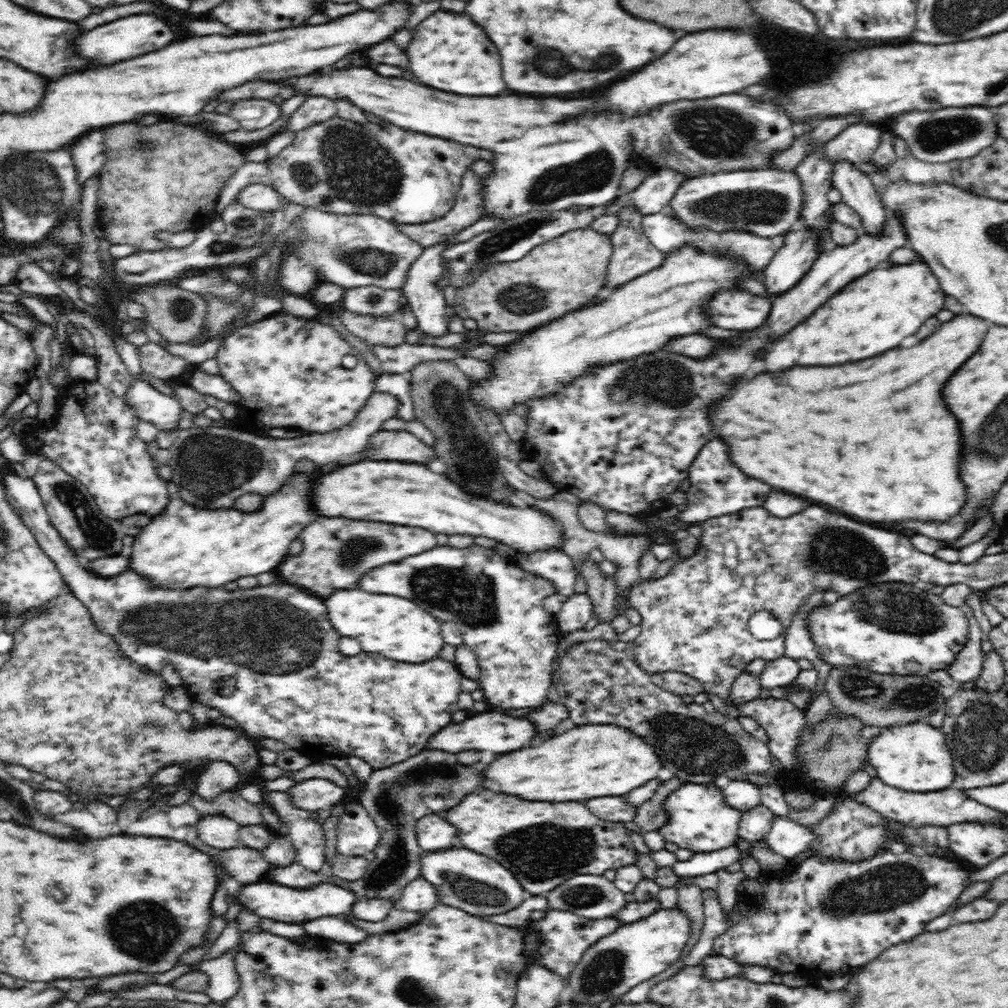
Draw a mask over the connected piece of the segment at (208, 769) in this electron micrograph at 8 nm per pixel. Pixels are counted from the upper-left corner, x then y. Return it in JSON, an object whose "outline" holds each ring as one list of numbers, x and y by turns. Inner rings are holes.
{"outline":[[218,761,206,764,198,774,195,794,206,802,212,802,223,792,234,790,240,782,238,771,227,762]]}

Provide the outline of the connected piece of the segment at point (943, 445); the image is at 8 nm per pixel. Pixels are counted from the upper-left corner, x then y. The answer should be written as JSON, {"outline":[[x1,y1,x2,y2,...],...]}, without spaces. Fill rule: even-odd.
{"outline":[[967,311,955,315,950,322,942,324,930,338,920,342,912,348,896,348,890,352,884,352,876,358,860,360,860,362,848,362,844,366,794,366,780,372,766,372,758,374,756,378,734,378,732,380,732,394,728,398,722,398,720,402,714,402,708,408,708,420,716,428,718,436,728,446,728,460,732,466,736,466,742,474,756,478,774,490,784,490,820,504,828,504,848,516,856,516,862,520,874,520,874,522,894,522,894,520,946,520,948,516,956,514,960,506,964,504,964,486,958,480,958,460,960,460,960,436,958,426,952,414,944,408,940,400,940,388,942,382,948,380,982,344,982,340,988,334,988,321,974,316]]}

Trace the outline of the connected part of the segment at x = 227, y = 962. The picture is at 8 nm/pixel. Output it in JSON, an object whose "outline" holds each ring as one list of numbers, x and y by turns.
{"outline":[[242,945,231,949,211,959,203,959,193,968,208,975,208,988,204,993,218,1003,224,1003,234,998,242,990,242,979,236,971,236,956,242,950]]}

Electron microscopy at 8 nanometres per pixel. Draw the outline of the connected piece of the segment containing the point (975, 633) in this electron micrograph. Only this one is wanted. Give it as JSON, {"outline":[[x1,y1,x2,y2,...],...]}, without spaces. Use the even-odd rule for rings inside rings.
{"outline":[[965,608,966,617,970,626,970,641,968,645,958,654,956,660,948,666,947,671,958,683,976,682,982,670,984,670,984,657,982,652,983,631,979,623,973,617,972,612]]}

